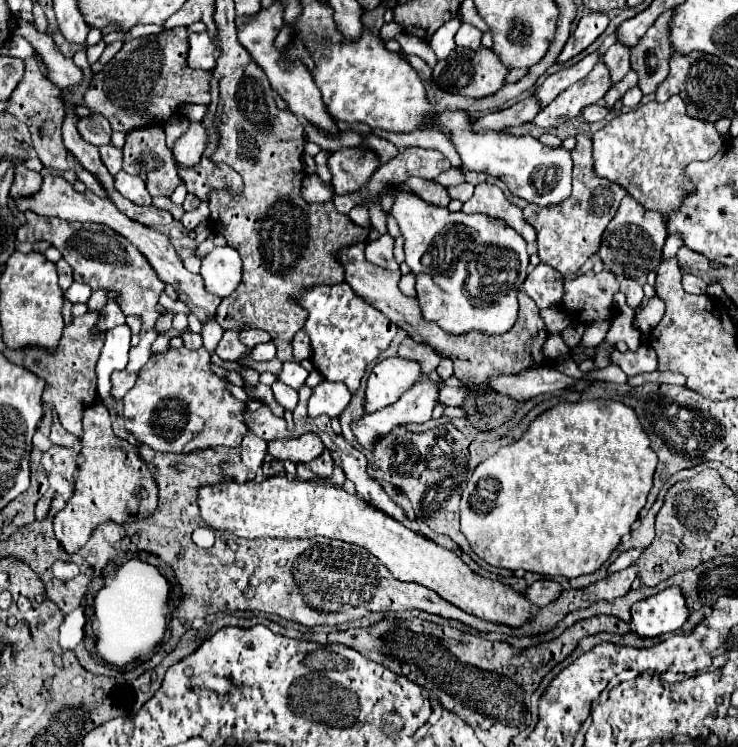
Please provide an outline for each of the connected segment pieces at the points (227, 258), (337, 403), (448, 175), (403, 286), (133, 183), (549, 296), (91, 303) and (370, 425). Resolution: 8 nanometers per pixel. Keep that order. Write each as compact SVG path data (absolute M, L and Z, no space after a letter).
M215 247L201 265L199 275L203 277L203 285L209 293L217 297L227 297L235 291L241 283L241 267L243 261L235 249L227 247Z
M323 381L313 389L313 393L307 401L307 413L309 415L325 413L329 417L337 417L347 407L349 401L351 401L351 393L345 385Z
M451 167L451 169L447 169L443 175L439 175L433 181L439 183L439 185L443 185L443 187L453 187L453 185L459 185L463 181L463 175L461 175L461 169Z
M403 275L399 281L399 289L407 297L415 297L415 277L413 275Z
M119 171L115 177L115 189L135 205L151 205L151 195L147 193L141 177Z
M539 263L525 279L523 291L537 303L539 309L547 309L559 305L565 291L563 291L563 277L551 265Z
M93 291L93 295L91 295L91 299L87 301L87 311L91 313L91 311L99 311L103 305L107 303L107 291Z
M429 377L421 379L415 383L415 387L411 387L397 403L389 405L389 407L383 407L375 413L369 413L369 415L363 415L359 421L351 423L351 431L357 439L357 443L367 449L367 451L373 451L375 447L375 441L387 437L387 433L393 431L393 427L399 427L399 425L409 425L409 423L425 423L431 419L431 411L435 409L435 401L437 401L437 395L439 395L439 387L443 387L443 383L435 385L431 383Z

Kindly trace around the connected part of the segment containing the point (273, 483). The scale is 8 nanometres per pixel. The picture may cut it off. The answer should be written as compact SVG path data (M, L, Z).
M269 477L259 485L255 481L247 481L243 485L237 481L225 481L199 491L199 509L211 529L229 531L245 539L307 539L321 535L365 547L391 571L395 579L419 583L451 605L491 623L517 629L535 615L533 603L527 601L523 593L517 593L513 587L499 581L475 575L453 551L417 535L413 529L373 505L367 505L357 493L347 493L329 481L297 481L287 477Z

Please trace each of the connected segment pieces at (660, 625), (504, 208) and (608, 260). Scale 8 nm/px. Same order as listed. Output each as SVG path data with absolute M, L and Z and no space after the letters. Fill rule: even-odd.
M669 587L631 607L631 625L639 637L657 637L681 629L689 611L679 587Z
M479 183L479 189L475 195L465 202L461 211L466 214L485 214L495 219L503 219L509 227L513 227L529 245L529 253L535 253L535 229L523 221L523 211L509 203L503 195L503 191L497 185Z
M625 195L615 217L609 221L609 225L603 233L601 247L599 247L597 255L603 261L605 269L611 271L617 279L621 279L621 277L639 279L659 267L665 239L667 239L665 219L659 217L659 213L655 213L655 211L645 211L641 205L637 205L637 201L633 197ZM631 225L637 225L643 233L633 233Z

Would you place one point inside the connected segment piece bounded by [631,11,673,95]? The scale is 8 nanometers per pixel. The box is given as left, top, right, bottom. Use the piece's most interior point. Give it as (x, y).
(650, 58)

